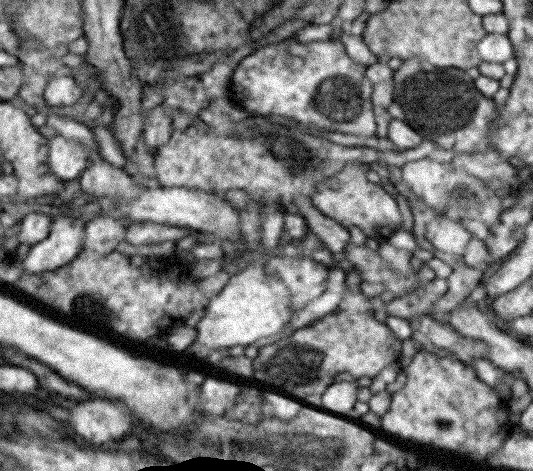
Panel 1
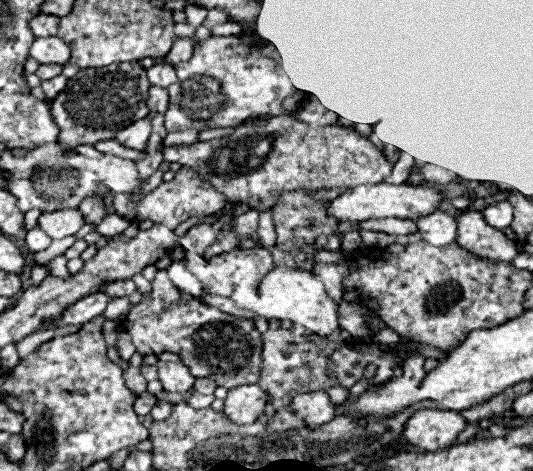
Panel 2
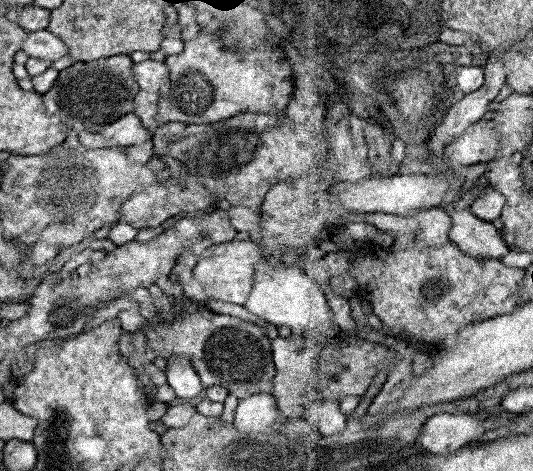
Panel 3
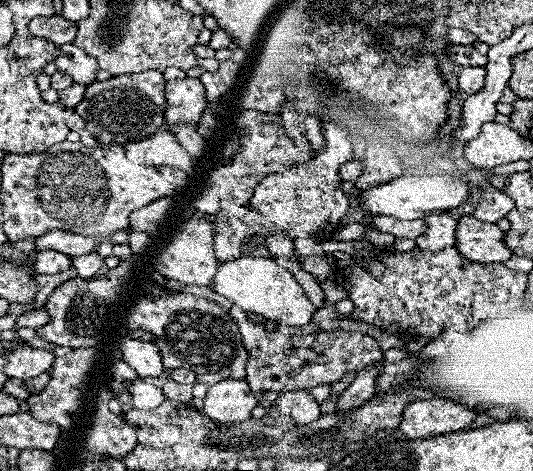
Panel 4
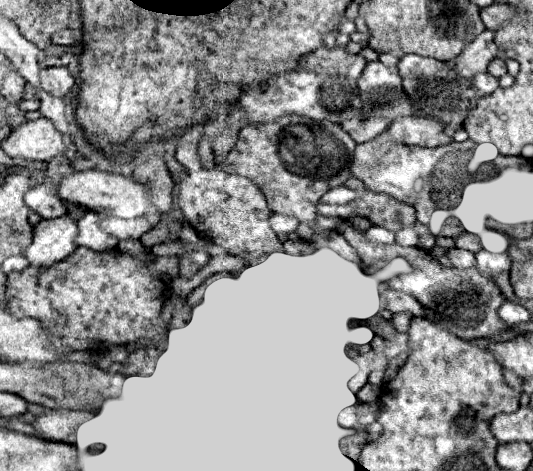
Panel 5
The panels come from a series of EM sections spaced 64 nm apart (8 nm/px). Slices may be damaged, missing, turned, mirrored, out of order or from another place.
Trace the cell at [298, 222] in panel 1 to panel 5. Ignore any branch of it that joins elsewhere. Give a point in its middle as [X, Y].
[281, 224]

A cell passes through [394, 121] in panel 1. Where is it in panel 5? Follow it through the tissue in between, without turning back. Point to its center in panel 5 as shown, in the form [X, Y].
[428, 133]

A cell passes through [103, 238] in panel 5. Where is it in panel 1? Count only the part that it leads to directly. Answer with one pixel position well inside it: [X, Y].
[105, 234]

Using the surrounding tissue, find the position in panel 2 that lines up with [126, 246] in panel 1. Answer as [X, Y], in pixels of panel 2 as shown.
[410, 235]

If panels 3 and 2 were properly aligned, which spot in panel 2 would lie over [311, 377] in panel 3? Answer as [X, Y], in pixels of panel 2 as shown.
[300, 371]

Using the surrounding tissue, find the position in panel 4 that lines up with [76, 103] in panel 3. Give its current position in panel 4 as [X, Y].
[104, 118]

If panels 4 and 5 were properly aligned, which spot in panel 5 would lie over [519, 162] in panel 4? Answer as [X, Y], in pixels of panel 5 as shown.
[21, 157]

